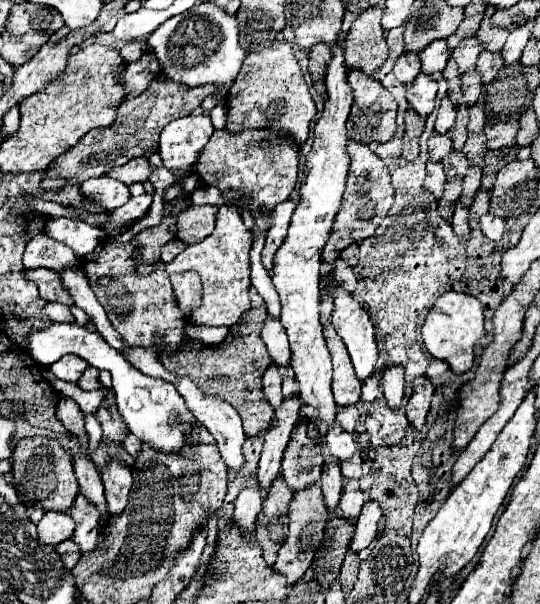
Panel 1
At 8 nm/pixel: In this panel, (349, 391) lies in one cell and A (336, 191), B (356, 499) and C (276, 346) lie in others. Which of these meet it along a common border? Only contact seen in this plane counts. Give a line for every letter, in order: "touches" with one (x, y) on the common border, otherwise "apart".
A: touches (331, 367)
B: apart
C: apart

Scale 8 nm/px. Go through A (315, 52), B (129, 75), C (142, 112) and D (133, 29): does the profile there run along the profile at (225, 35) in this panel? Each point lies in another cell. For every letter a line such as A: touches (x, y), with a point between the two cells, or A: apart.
A: apart
B: touches (156, 58)
C: touches (186, 85)
D: touches (158, 27)

